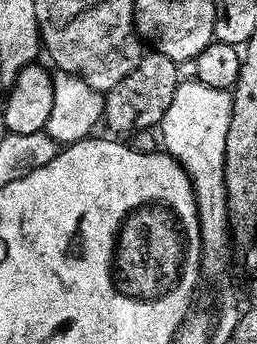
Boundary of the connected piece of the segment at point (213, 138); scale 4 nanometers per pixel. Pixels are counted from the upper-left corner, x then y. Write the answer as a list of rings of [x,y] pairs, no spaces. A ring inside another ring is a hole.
[[[188,78],[188,81],[179,81],[158,125],[163,149],[184,168],[194,193],[198,186],[206,186],[206,190],[210,190],[210,186],[214,186],[214,178],[224,182],[224,140],[231,123],[233,103],[233,95],[229,91],[208,88],[203,82]]]

